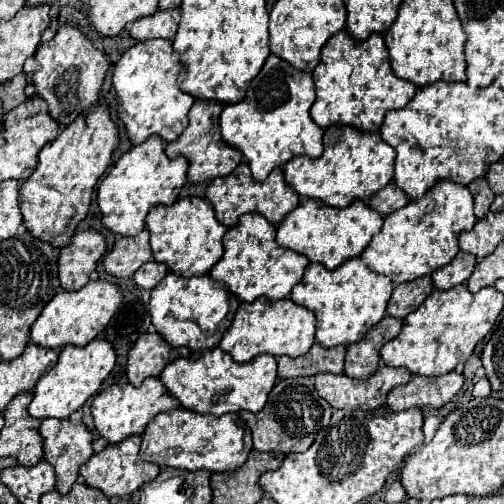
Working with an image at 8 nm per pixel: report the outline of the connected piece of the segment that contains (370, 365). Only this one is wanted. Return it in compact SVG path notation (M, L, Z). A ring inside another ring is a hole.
M385 316L379 324L375 324L367 336L351 344L347 348L347 358L345 358L345 374L357 380L367 380L375 370L379 368L379 350L399 334L401 330L401 320Z

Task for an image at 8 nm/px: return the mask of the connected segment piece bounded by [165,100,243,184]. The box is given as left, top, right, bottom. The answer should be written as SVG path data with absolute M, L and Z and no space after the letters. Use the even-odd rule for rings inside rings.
M195 100L195 104L189 110L189 126L185 128L185 132L175 142L165 146L165 154L169 158L177 158L177 156L187 158L187 162L189 162L187 182L191 182L191 184L207 182L207 180L213 180L217 176L227 176L243 160L243 154L239 150L231 148L229 144L225 144L221 134L219 134L219 114L221 114L221 110L223 110L223 104L219 104L219 102L199 102L199 100Z

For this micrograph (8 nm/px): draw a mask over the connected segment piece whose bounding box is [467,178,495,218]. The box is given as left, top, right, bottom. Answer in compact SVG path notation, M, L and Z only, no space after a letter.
M479 178L479 180L471 182L467 188L469 188L469 192L471 192L473 200L475 200L475 216L483 218L489 212L489 206L491 206L495 194L491 192L491 188L489 188L485 178Z

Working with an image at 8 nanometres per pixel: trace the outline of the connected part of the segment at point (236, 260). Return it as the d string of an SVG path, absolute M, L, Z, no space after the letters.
M247 214L239 218L239 224L229 228L223 236L223 246L225 254L209 274L217 282L223 282L241 302L253 302L259 296L265 296L267 300L287 298L293 286L301 282L309 264L305 256L281 248L275 242L275 226L261 214Z

